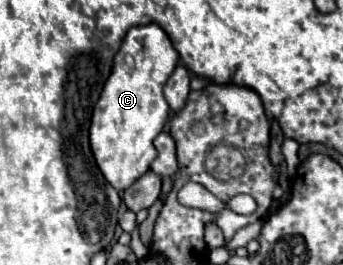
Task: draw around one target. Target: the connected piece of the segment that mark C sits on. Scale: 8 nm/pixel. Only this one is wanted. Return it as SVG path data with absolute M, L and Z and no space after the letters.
M154 23L132 27L114 57L112 75L92 113L90 149L98 169L114 189L128 189L142 177L156 157L154 139L162 133L170 107L164 99L164 83L178 65L178 53L168 35Z

